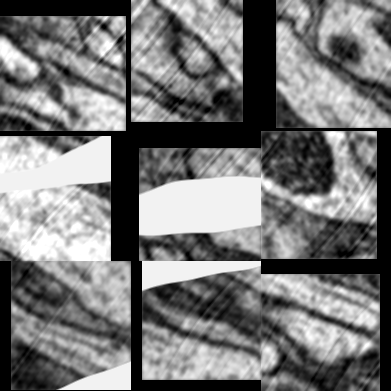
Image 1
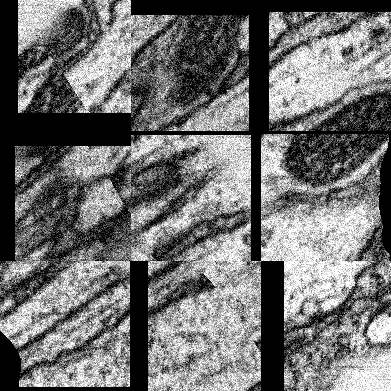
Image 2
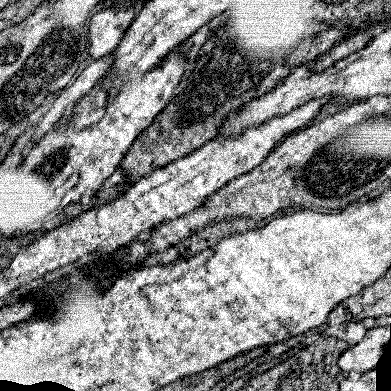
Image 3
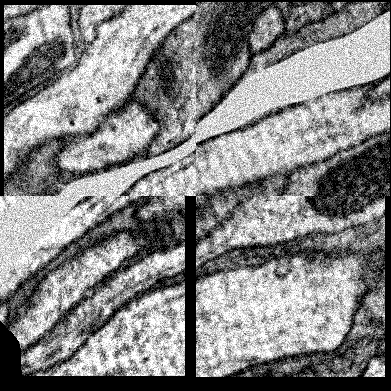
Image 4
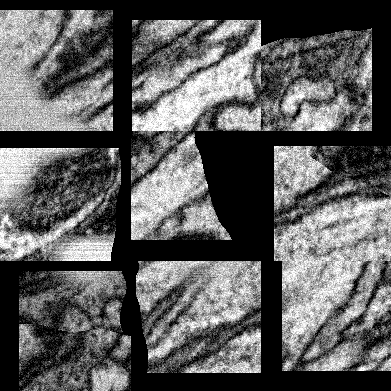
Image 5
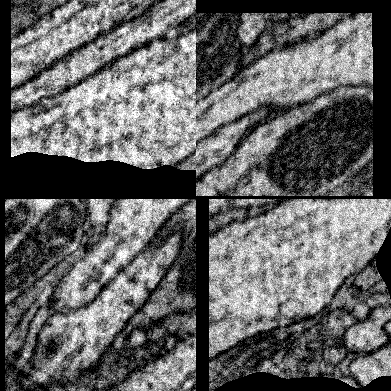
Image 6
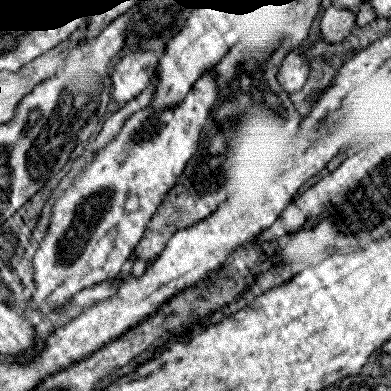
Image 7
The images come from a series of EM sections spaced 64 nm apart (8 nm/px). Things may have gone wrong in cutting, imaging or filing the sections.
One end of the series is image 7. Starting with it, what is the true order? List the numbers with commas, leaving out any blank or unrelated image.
7, 3, 6, 2, 4, 1, 5

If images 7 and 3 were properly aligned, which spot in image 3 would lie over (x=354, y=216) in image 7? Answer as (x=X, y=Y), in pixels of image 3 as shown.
(x=334, y=174)

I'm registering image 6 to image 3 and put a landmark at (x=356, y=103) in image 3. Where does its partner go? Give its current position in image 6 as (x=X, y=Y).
(x=323, y=93)

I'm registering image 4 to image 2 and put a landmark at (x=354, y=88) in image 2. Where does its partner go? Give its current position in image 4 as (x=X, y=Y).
(x=375, y=133)

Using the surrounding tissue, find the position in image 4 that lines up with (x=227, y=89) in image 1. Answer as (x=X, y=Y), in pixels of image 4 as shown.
(x=135, y=111)

